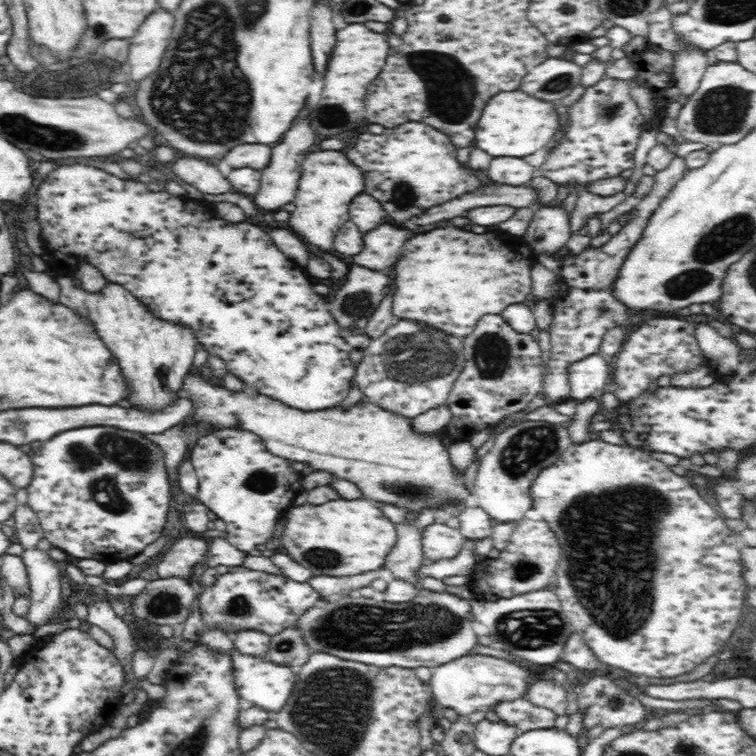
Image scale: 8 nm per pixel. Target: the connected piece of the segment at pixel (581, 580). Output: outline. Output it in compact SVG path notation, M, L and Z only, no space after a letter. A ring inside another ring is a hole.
M599 439L573 443L564 454L561 455L562 458L557 458L555 463L550 464L534 477L531 484L531 499L534 508L542 514L542 518L549 524L561 546L561 558L557 564L554 586L562 602L562 610L574 624L576 632L584 638L585 644L592 648L596 658L604 664L624 668L632 674L648 674L650 678L673 678L678 674L691 672L704 663L706 658L723 650L727 645L726 640L730 638L734 628L738 627L738 618L742 613L744 600L747 600L741 561L744 545L740 536L726 526L724 518L698 494L698 490L684 476L674 474L668 464L650 458L642 449L628 445L614 445Z

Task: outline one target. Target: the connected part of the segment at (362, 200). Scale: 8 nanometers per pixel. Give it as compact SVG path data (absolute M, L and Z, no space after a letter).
M360 192L355 199L351 200L349 212L351 221L358 224L362 232L372 230L387 220L380 201L365 192Z

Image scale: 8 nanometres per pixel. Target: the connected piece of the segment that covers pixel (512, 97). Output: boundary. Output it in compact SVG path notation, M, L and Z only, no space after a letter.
M522 89L502 91L488 100L475 131L475 142L488 154L524 158L545 148L561 131L554 101L530 95Z

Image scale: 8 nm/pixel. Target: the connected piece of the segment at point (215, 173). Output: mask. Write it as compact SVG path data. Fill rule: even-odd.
M182 156L172 162L172 171L178 174L184 182L192 184L200 192L210 192L210 194L222 194L222 192L232 192L230 180L208 160L196 158L196 156Z

